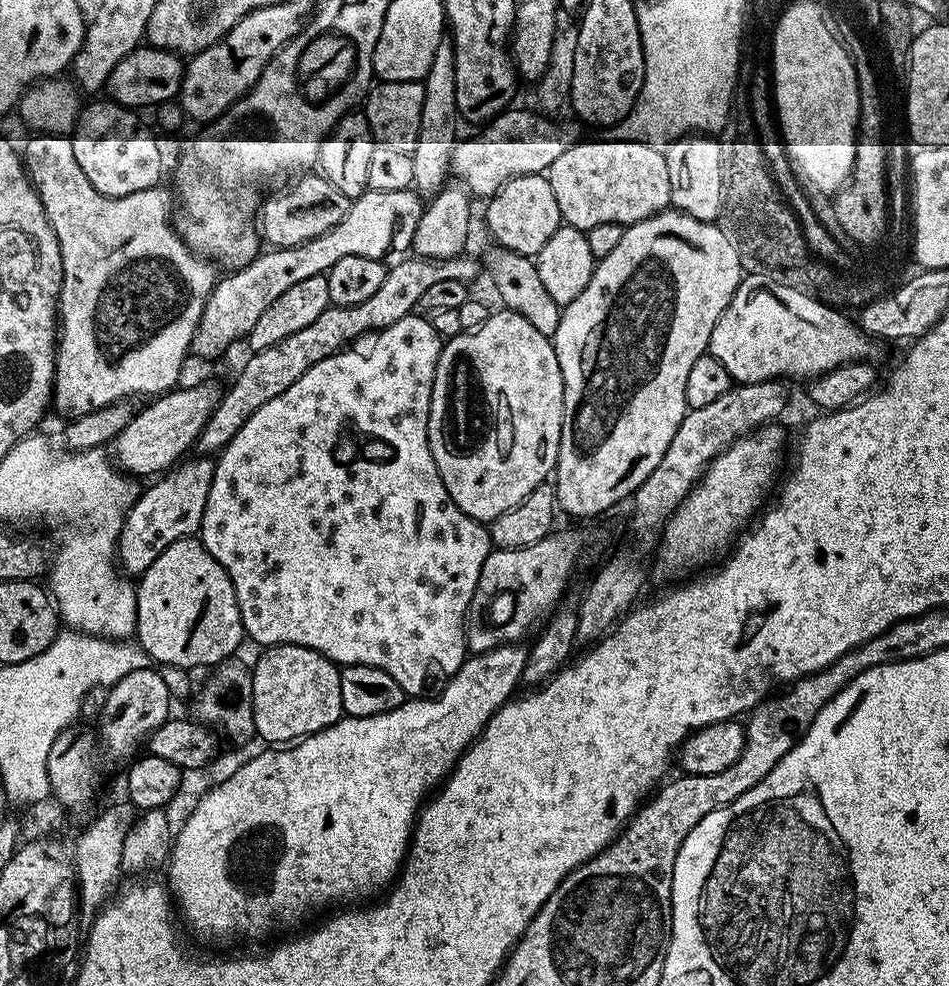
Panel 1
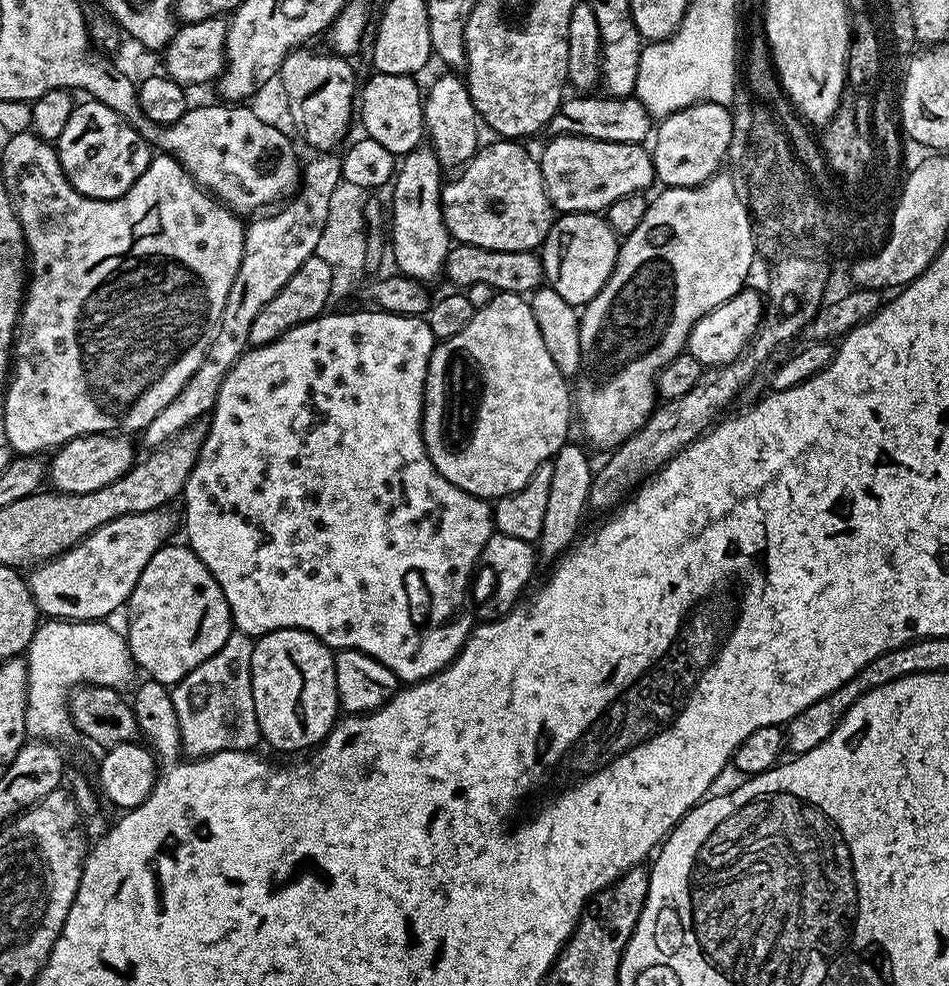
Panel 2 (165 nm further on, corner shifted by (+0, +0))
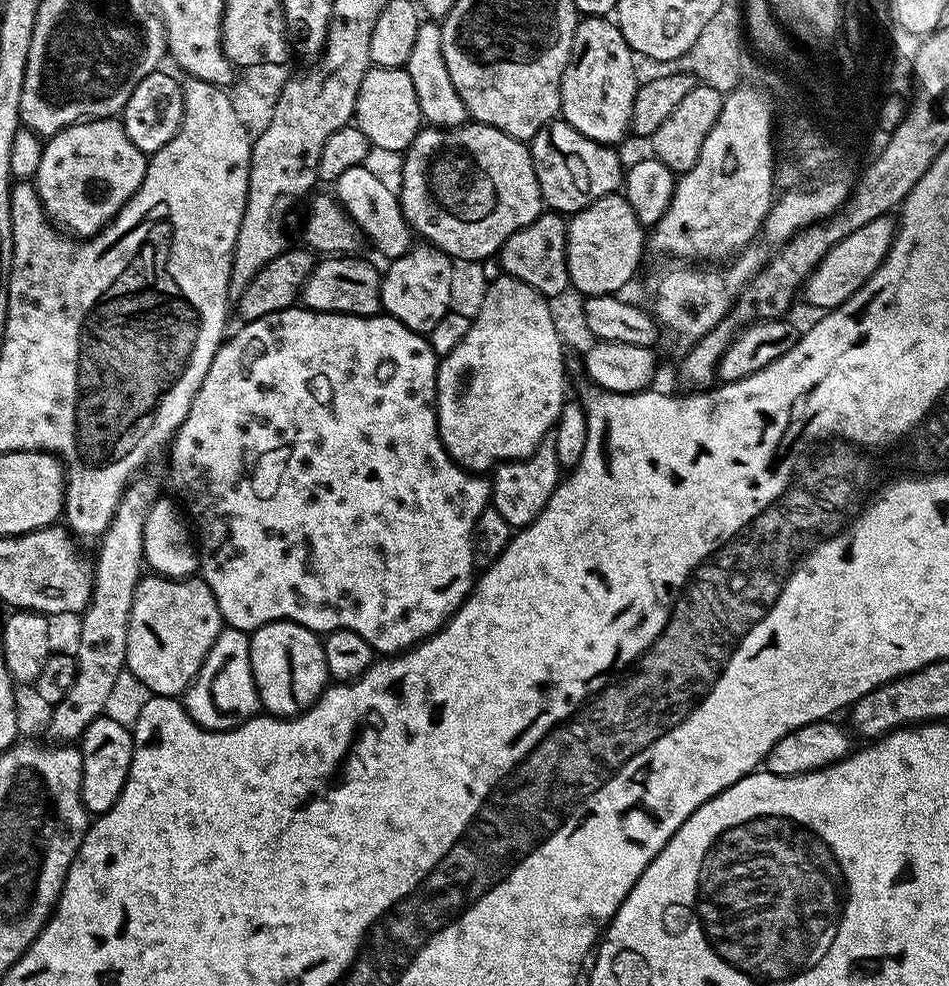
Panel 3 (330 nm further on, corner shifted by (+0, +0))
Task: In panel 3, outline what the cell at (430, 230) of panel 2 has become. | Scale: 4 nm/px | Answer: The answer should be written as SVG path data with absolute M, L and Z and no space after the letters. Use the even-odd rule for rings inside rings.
M427 242L417 243L404 256L391 261L380 278L380 307L410 330L427 334L452 307L450 274L453 261Z

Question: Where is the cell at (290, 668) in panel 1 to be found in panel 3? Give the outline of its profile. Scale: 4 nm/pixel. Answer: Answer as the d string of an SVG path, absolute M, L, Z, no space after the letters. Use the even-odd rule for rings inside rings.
M276 620L251 633L250 662L263 711L281 718L299 716L312 707L330 684L321 637L292 620Z

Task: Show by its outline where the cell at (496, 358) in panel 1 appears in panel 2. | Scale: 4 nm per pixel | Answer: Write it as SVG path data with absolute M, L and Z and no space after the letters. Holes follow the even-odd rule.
M497 292L496 297L485 308L478 308L470 318L470 326L462 330L462 334L454 334L454 338L441 340L432 350L428 363L428 377L424 383L424 445L428 448L428 457L434 466L454 486L466 490L466 494L479 496L481 500L495 502L501 496L514 494L530 482L534 470L538 466L549 463L558 449L566 443L568 423L574 420L574 396L570 391L569 381L554 366L554 358L550 358L550 350L546 350L546 342L542 342L542 330L538 330L538 322L534 322L532 305L527 299L513 292Z

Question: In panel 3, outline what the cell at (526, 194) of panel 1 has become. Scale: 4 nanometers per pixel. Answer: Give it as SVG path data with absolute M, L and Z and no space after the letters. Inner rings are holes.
M469 122L458 128L421 127L402 160L398 195L405 222L413 233L421 232L427 243L445 252L453 261L482 261L487 256L497 255L506 238L522 230L522 226L530 226L545 207L529 145L485 124Z

